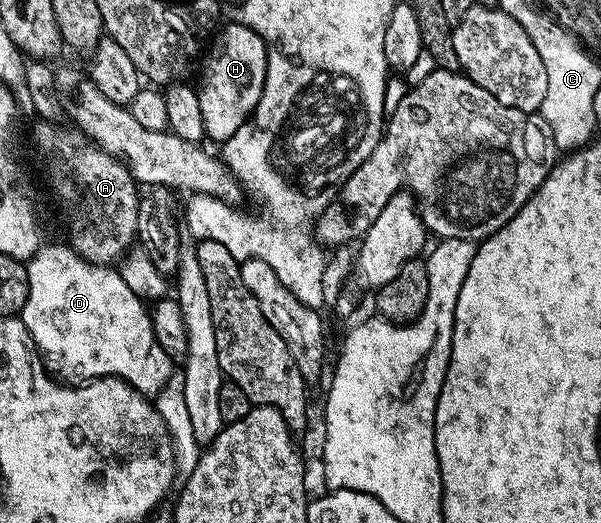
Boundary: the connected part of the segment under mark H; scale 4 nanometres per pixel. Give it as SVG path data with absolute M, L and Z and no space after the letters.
M233 21L229 27L221 26L215 36L216 44L207 52L208 64L198 82L198 105L202 105L204 134L216 145L238 133L240 126L252 116L264 88L268 68L268 45L264 38L244 23Z

